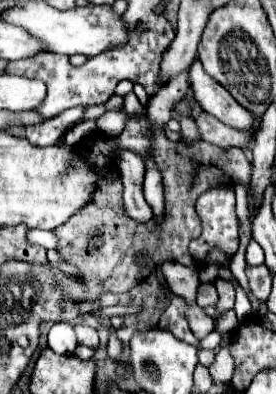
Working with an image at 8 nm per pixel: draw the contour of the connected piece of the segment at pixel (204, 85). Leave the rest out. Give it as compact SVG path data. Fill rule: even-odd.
M194 59L188 77L194 101L198 101L206 113L212 113L224 123L230 123L230 127L250 127L250 113L204 71L200 59Z

